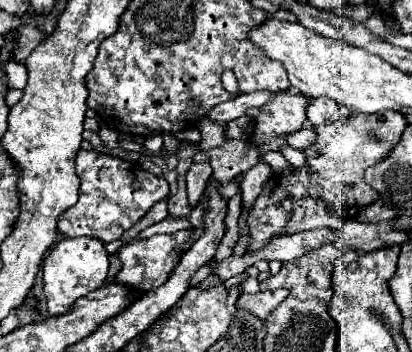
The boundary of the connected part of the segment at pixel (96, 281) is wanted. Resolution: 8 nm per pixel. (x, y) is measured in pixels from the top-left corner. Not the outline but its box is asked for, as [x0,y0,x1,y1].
[43,236,109,316]

